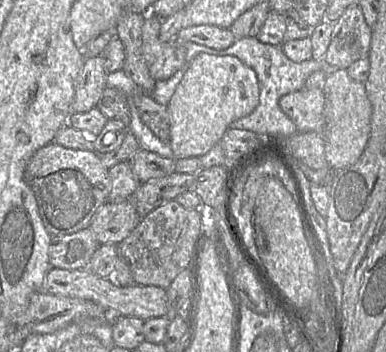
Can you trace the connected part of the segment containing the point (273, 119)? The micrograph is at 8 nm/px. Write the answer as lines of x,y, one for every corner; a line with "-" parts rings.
177,37
175,41
184,45
186,49
186,61
184,65
169,79
156,81
154,90
151,94
155,101
165,106
169,103
170,98
172,97
177,85
182,80
191,61
199,53
235,56
256,72
260,94
257,107
250,114
232,122
230,124
230,128
246,129
261,135
274,134
281,140
295,134
297,132
297,128
292,120
280,108
278,103
280,97
284,94
304,88
305,81
313,72
323,70
328,74
331,72
331,68
333,68
323,58
310,58
302,62
294,62
284,54
281,45
262,43
256,37
243,37
236,39
231,46
223,50
216,50
191,41
183,42
178,40

